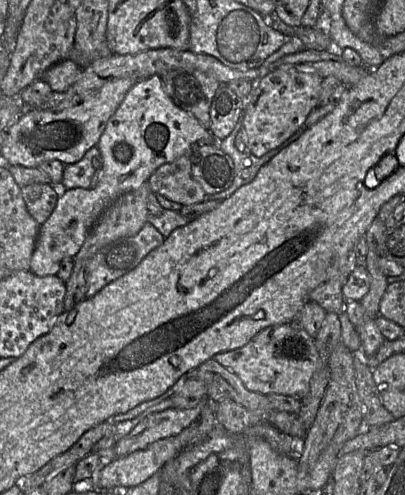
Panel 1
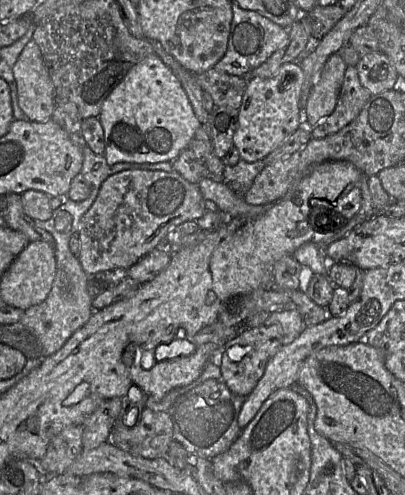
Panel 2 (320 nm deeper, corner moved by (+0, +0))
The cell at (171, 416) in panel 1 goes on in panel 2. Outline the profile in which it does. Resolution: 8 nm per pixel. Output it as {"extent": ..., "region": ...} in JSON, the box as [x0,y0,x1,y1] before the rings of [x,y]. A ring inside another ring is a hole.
{"extent":[220,325,283,397],"region":[[[280,325],[257,326],[243,330],[224,345],[220,365],[222,379],[232,393],[246,397],[256,387],[264,374],[269,360],[283,346],[283,332]]]}

